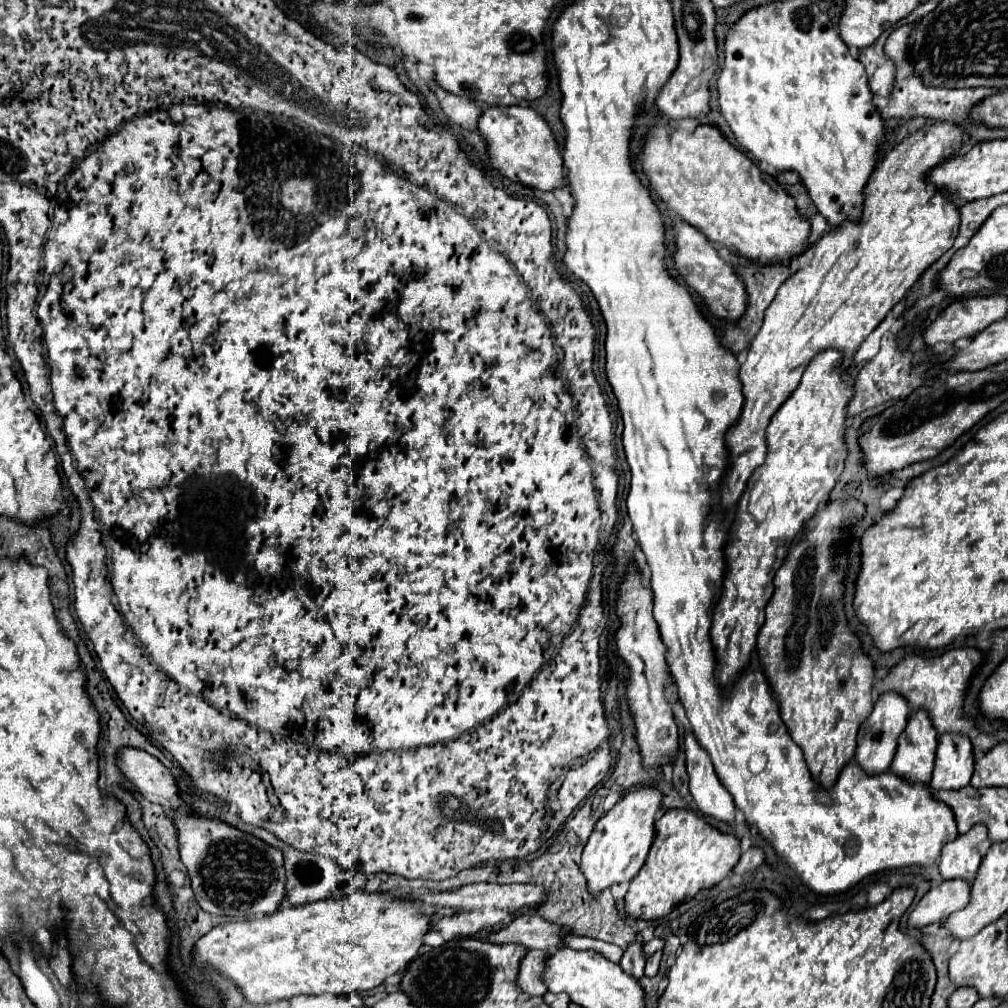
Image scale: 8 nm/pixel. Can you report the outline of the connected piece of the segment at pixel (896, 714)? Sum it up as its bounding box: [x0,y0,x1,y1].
[855,695,909,775]

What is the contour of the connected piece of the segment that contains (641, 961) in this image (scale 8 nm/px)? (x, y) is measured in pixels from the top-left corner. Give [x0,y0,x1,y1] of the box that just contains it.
[621,941,645,977]

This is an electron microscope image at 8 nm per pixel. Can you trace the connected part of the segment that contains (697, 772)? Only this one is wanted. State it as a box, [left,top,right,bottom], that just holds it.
[683,731,735,823]

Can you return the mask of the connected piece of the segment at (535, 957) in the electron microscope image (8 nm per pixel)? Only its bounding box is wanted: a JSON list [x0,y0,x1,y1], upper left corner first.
[519,951,549,997]

